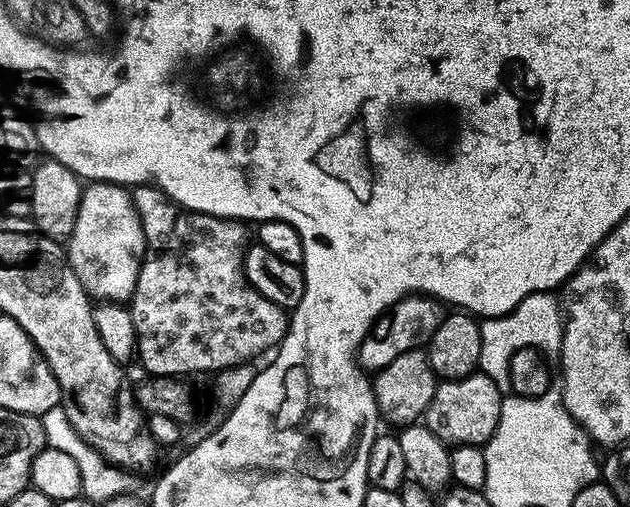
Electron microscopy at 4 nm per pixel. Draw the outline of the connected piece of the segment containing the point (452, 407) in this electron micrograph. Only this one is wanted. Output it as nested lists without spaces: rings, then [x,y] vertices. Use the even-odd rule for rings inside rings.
[[[475,371],[469,377],[458,381],[442,380],[437,386],[431,403],[425,409],[423,424],[445,442],[446,446],[459,445],[484,446],[499,423],[499,411],[503,394],[487,374]]]

